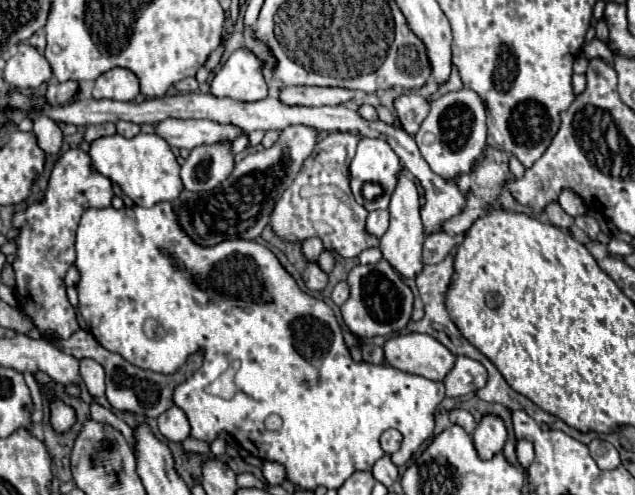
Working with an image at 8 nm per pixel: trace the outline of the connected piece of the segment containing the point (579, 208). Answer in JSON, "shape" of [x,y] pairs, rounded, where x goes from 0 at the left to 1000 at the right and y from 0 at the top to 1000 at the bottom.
{"shape":[[[888,382],[888,386],[882,390],[879,410],[882,410],[882,418],[885,418],[894,434],[901,434],[901,438],[917,438],[917,434],[923,434],[923,426],[926,426],[920,402],[910,398],[907,390],[894,386],[894,382]]]}

